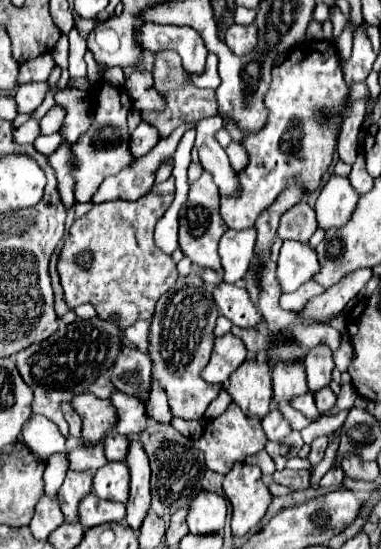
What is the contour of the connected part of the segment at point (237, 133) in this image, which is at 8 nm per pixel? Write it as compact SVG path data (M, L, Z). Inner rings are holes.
M305 41L305 43L301 43L297 49L293 49L293 51L287 55L287 59L285 59L283 63L279 63L279 65L275 65L275 67L271 69L271 77L273 77L273 81L271 81L271 87L269 87L264 98L264 103L269 110L269 121L267 121L267 125L265 125L265 129L263 129L261 133L243 136L242 131L234 121L228 120L227 123L226 121L224 122L224 128L229 132L232 141L245 145L245 149L247 149L247 153L249 153L249 165L239 173L239 177L241 177L241 193L239 193L237 197L233 197L233 201L221 201L221 217L223 217L223 221L225 221L231 229L237 229L237 231L247 229L247 227L253 227L255 221L257 221L257 217L279 197L281 191L289 189L291 185L297 183L297 185L301 185L305 191L315 191L315 189L321 185L321 177L325 175L325 171L329 169L329 165L331 165L331 161L333 161L333 153L335 153L335 147L337 147L337 127L339 127L341 121L343 121L343 113L345 113L347 99L349 99L349 89L347 89L347 85L345 85L345 81L343 81L337 47L335 47L333 43L329 43L329 41ZM317 113L321 113L323 119L319 119Z

